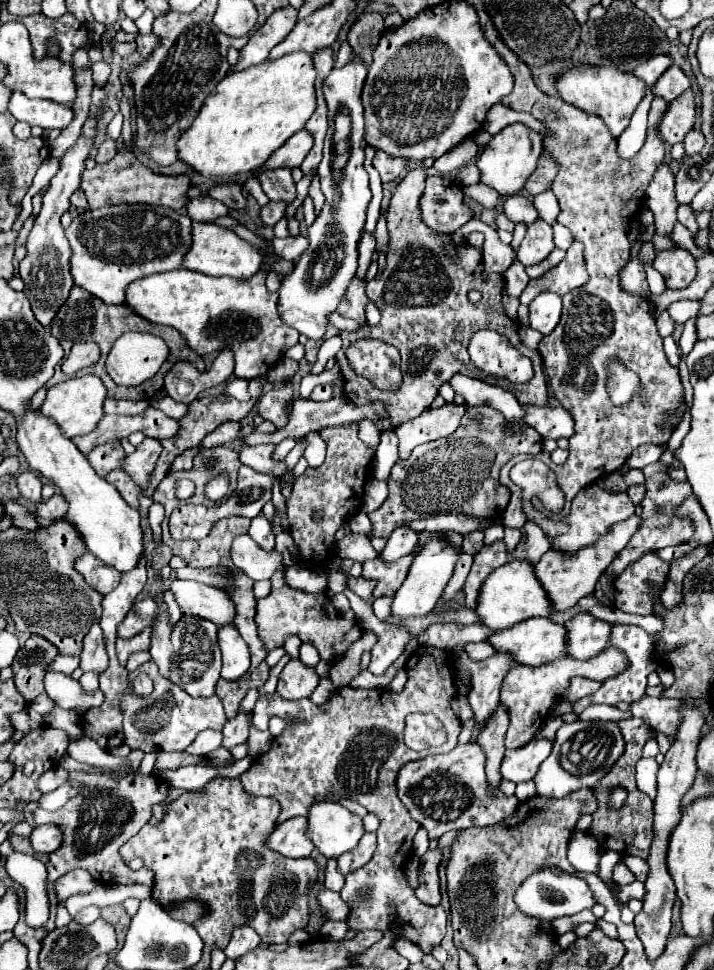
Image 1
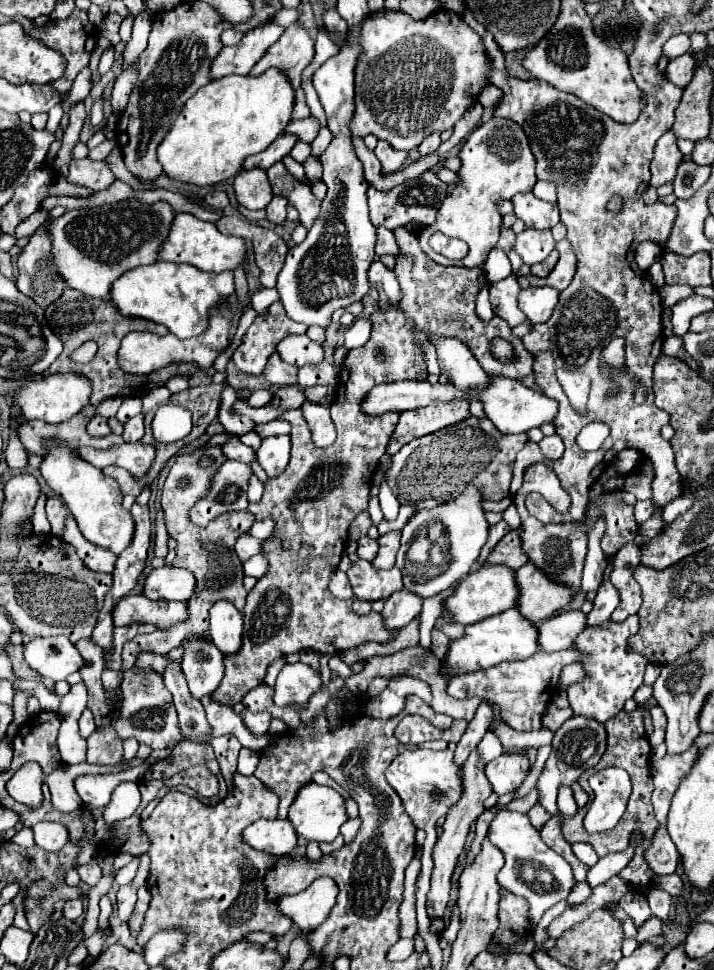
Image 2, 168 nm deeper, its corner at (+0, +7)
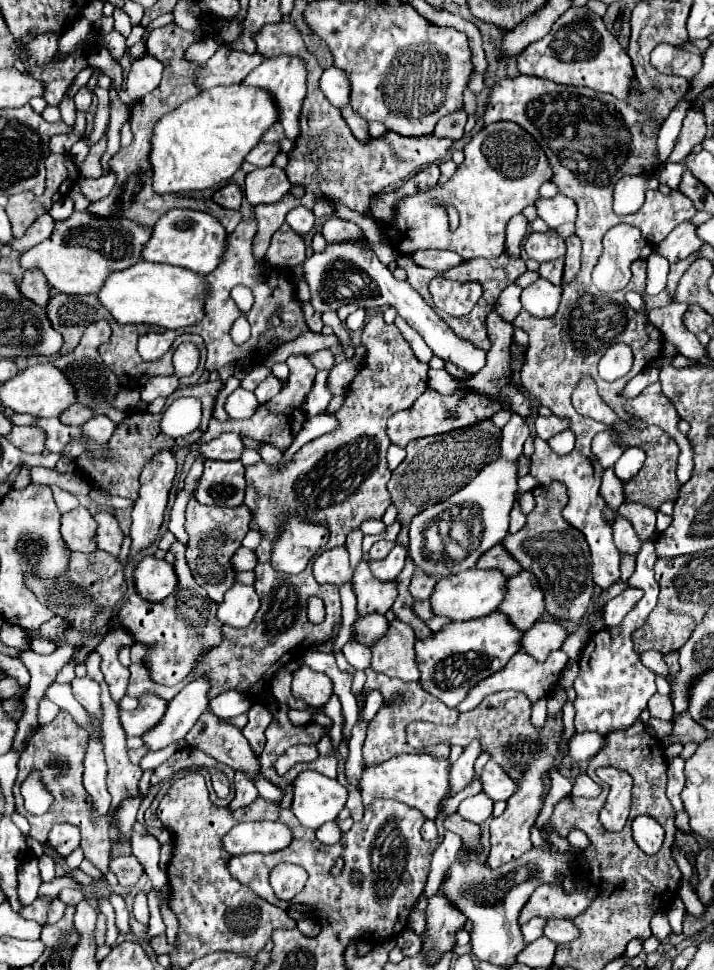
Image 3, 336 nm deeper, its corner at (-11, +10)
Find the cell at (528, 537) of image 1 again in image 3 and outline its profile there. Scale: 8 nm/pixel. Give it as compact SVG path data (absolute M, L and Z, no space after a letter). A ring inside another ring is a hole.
M501 544L491 548L491 552L485 552L479 558L479 564L475 564L475 566L483 568L483 570L499 570L507 578L511 578L511 576L521 572L521 566L511 558L511 554Z

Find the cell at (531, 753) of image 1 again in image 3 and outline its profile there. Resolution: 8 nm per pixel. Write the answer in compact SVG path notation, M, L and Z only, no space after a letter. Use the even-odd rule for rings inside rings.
M487 762L483 766L483 774L479 776L481 778L481 786L483 786L483 792L493 800L507 800L513 792L515 792L515 784L513 780L503 772L503 768L495 762Z

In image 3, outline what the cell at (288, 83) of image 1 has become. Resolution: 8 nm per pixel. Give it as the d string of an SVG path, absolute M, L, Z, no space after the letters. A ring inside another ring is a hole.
M243 84L217 86L201 92L199 96L183 102L175 112L161 116L153 128L151 140L151 170L153 170L153 190L157 194L171 192L191 192L207 190L225 184L243 164L243 158L251 148L259 144L263 132L277 122L277 106L271 94L263 88L249 88Z

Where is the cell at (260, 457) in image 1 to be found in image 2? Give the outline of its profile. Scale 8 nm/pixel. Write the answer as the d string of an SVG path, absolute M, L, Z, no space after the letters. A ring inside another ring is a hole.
M230 439L224 445L224 455L228 459L236 459L236 461L242 461L242 463L248 463L248 465L252 465L256 461L256 451L252 447L244 445L240 439Z

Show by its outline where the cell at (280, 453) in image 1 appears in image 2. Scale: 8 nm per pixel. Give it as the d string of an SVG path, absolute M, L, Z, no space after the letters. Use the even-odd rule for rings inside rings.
M288 435L268 437L266 445L262 441L262 445L256 451L256 455L258 455L258 463L266 471L268 479L274 479L288 465L288 459L290 459L290 437Z

